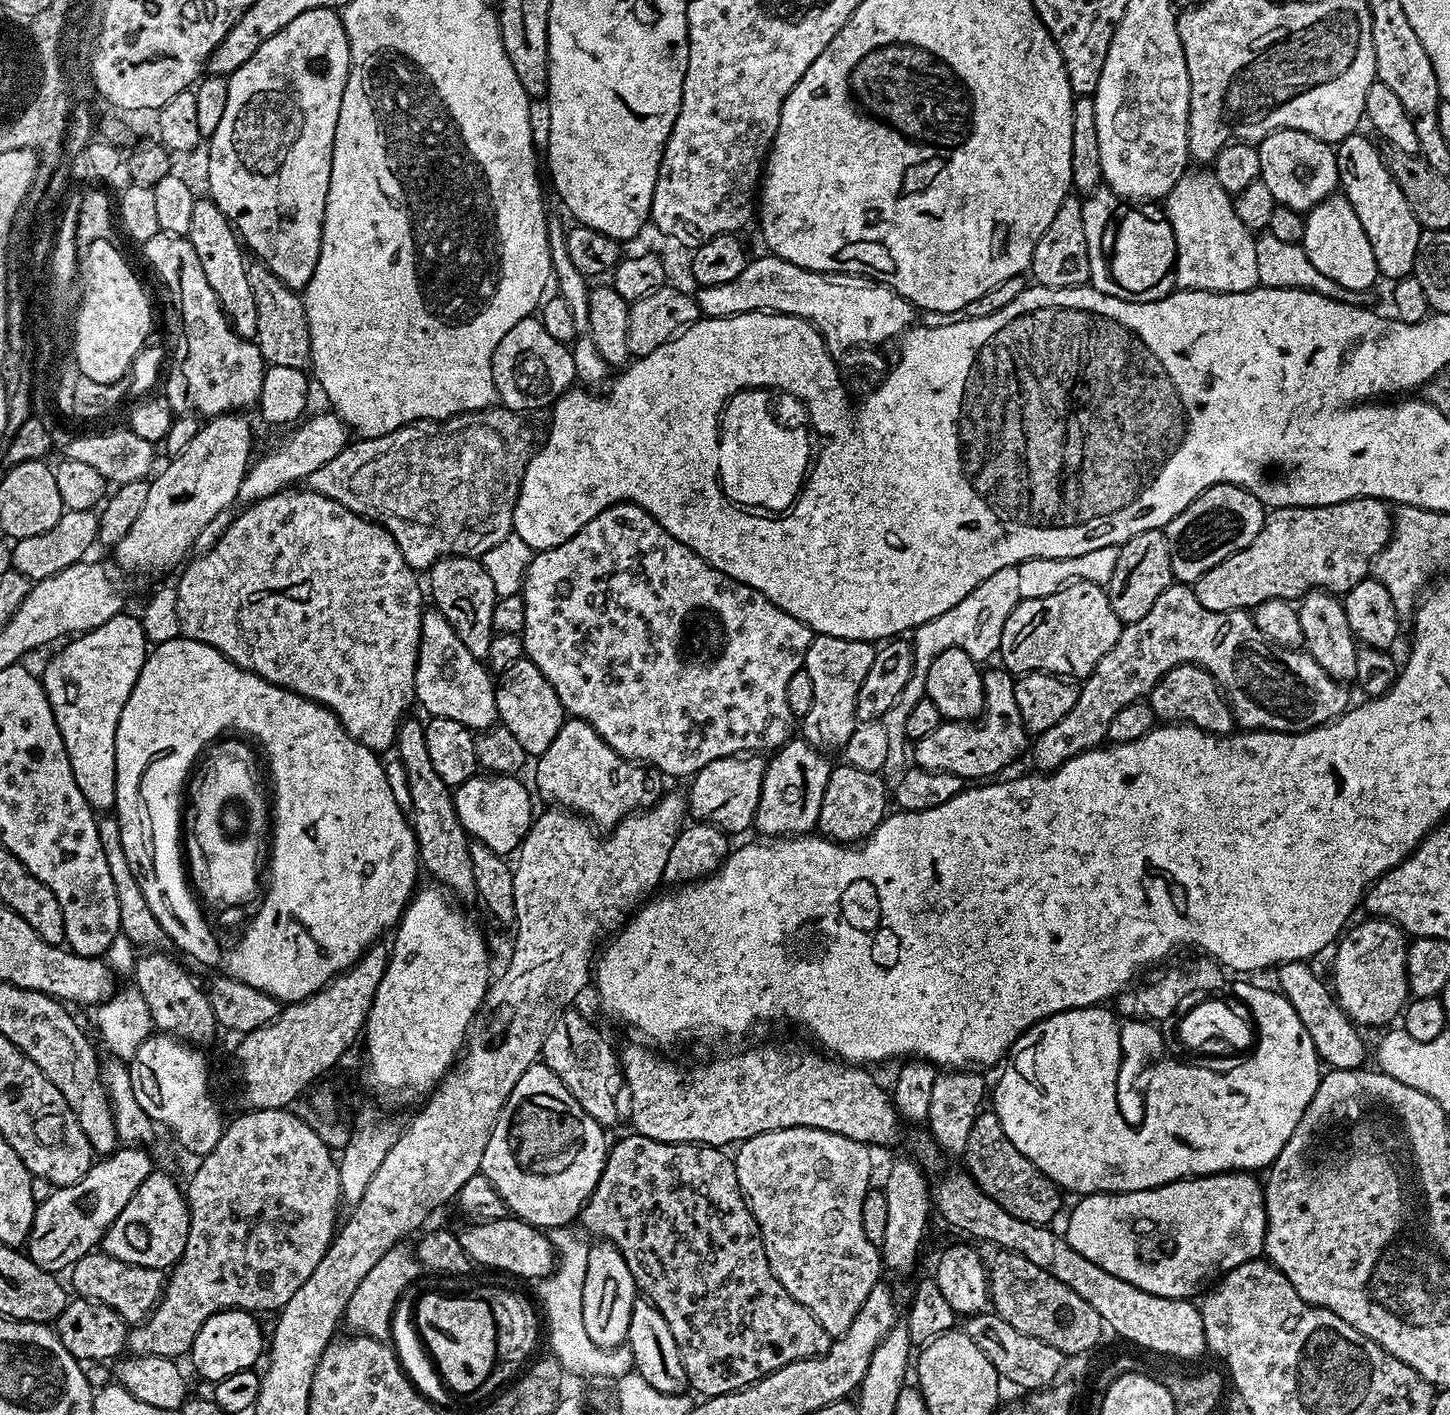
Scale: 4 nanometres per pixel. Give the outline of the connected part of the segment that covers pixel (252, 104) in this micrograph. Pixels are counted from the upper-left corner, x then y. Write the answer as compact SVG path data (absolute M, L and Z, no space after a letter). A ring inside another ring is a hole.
M331 8L306 10L306 14L298 14L290 26L278 30L274 38L266 38L258 50L238 70L227 77L228 93L226 94L226 111L222 114L222 122L218 122L218 130L210 137L212 144L208 148L208 192L207 195L216 203L216 211L221 212L233 228L236 229L241 241L250 249L257 261L265 264L287 288L303 290L308 287L314 274L314 266L318 266L320 239L324 225L326 210L326 194L330 190L330 170L332 169L332 147L334 134L338 126L338 110L342 106L342 94L346 90L348 71L350 70L350 46L346 38L344 21L339 11Z

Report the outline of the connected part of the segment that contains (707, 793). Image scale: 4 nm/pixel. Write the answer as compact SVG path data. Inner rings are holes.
M760 754L727 756L702 766L702 770L690 780L692 794L689 794L688 800L691 811L701 812L704 815L701 817L711 818L733 833L740 832L743 828L751 829L762 794L765 767L765 757Z

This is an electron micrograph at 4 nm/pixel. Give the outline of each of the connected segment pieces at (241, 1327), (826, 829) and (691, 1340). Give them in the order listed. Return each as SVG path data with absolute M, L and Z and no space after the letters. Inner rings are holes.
M227 1308L206 1319L205 1324L198 1330L190 1351L192 1364L202 1379L215 1382L230 1378L230 1374L257 1367L256 1359L259 1358L260 1351L262 1356L266 1348L266 1332L260 1329L260 1324L255 1319L259 1320L251 1311L240 1308Z
M847 766L833 767L826 794L822 798L819 835L849 846L863 842L884 820L889 811L888 804L890 808L890 792L884 785L881 773Z
M639 1134L631 1135L624 1136L617 1144L615 1141L611 1145L602 1174L590 1198L580 1210L578 1224L589 1237L608 1240L621 1251L622 1258L626 1260L626 1265L633 1274L639 1295L649 1300L662 1314L662 1318L666 1318L666 1326L670 1326L670 1334L674 1334L680 1347L682 1366L686 1366L691 1391L701 1392L699 1395L704 1398L737 1392L739 1388L745 1388L758 1382L764 1376L768 1376L774 1370L790 1362L798 1362L827 1352L833 1342L833 1337L828 1335L828 1331L818 1322L818 1318L814 1318L814 1314L810 1314L810 1310L802 1306L802 1302L798 1302L784 1289L780 1279L770 1270L770 1262L766 1258L760 1227L738 1186L735 1159L729 1153L727 1156L724 1148L714 1148L711 1144L667 1144Z

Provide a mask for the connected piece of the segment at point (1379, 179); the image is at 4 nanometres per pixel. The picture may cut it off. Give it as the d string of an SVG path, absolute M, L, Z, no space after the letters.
M1352 133L1340 141L1335 149L1339 187L1350 202L1351 208L1358 214L1359 222L1366 231L1379 275L1383 279L1386 277L1399 280L1412 272L1422 229L1414 218L1409 203L1403 197L1402 190L1389 174L1384 164L1383 153L1361 134Z

